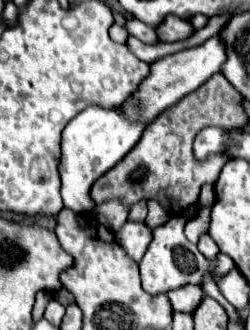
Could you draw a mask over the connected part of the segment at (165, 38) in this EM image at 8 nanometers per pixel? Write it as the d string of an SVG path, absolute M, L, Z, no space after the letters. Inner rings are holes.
M167 16L167 20L163 20L163 24L155 28L155 32L161 42L177 42L177 40L185 40L187 36L191 36L193 26L183 18Z

